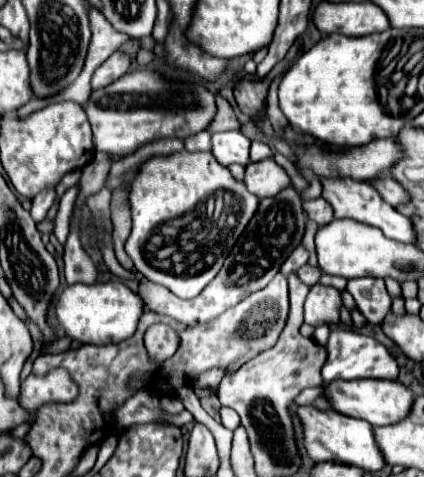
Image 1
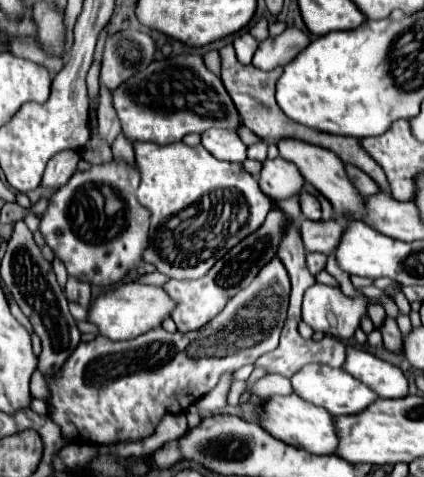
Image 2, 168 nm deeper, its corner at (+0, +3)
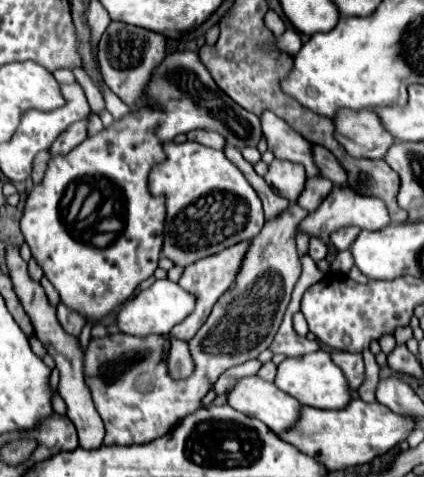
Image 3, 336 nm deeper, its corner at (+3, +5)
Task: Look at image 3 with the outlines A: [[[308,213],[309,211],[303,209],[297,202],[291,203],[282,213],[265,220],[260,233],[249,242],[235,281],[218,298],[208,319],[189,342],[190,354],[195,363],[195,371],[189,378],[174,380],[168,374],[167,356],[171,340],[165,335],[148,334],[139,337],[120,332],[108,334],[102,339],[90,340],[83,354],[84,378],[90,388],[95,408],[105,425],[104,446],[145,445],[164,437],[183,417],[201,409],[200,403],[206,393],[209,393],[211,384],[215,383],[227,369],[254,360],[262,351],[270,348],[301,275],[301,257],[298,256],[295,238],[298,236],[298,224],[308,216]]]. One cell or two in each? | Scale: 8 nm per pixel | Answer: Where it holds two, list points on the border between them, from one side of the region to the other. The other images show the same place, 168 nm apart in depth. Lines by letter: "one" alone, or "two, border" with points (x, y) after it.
A: one

